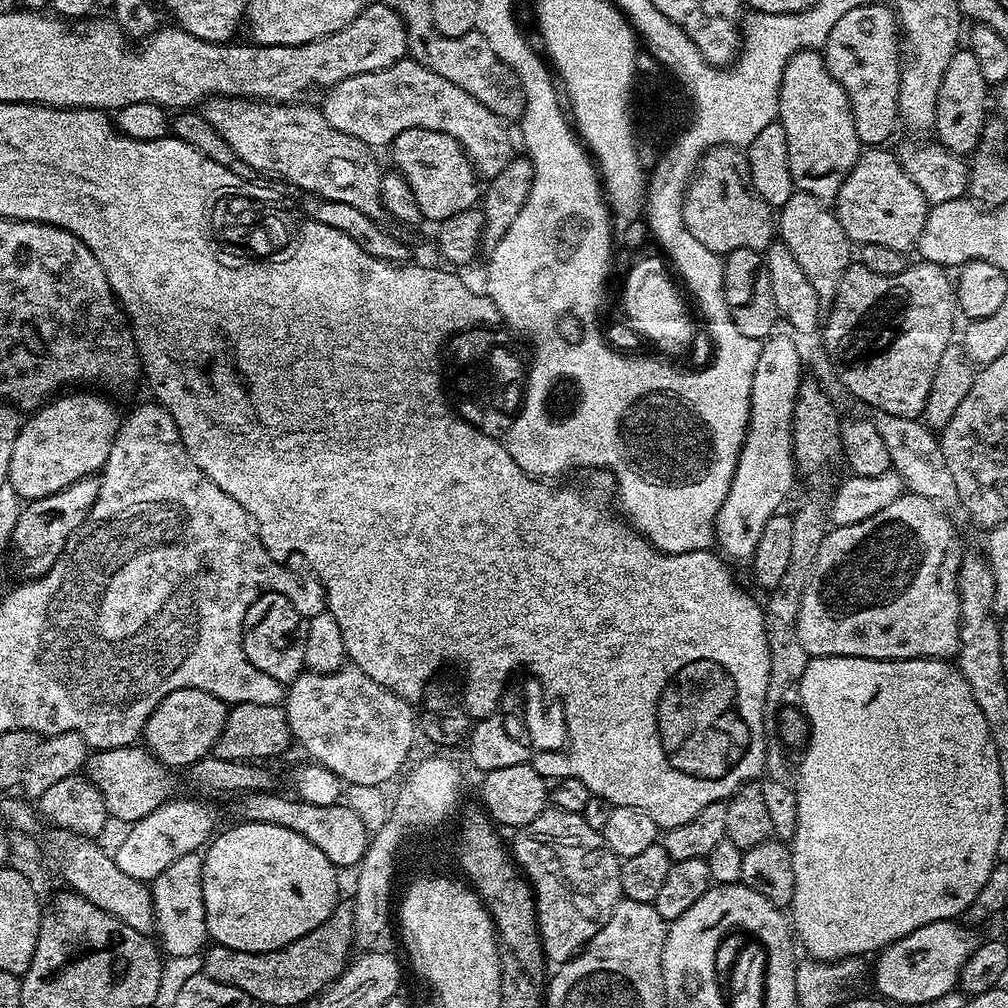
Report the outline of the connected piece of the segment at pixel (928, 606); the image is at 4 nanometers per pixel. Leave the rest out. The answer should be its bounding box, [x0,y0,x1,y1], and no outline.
[798,494,962,661]

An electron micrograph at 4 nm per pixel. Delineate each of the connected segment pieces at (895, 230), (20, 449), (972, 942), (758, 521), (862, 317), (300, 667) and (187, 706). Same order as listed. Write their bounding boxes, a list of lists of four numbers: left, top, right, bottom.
[[834,146,930,253],[7,390,122,502],[874,920,978,1006],[715,334,802,562],[822,260,958,420],[242,592,307,685],[143,690,229,769]]

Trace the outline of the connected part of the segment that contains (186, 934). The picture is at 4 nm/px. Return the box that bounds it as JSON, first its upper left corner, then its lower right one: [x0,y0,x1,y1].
[151,852,209,956]

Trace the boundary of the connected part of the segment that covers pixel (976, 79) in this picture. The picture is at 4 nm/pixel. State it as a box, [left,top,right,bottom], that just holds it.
[935,47,990,157]

